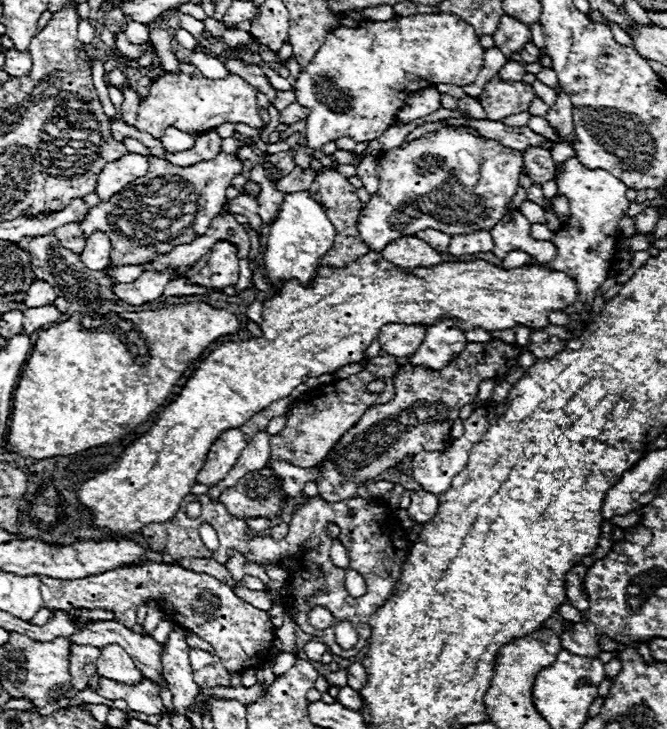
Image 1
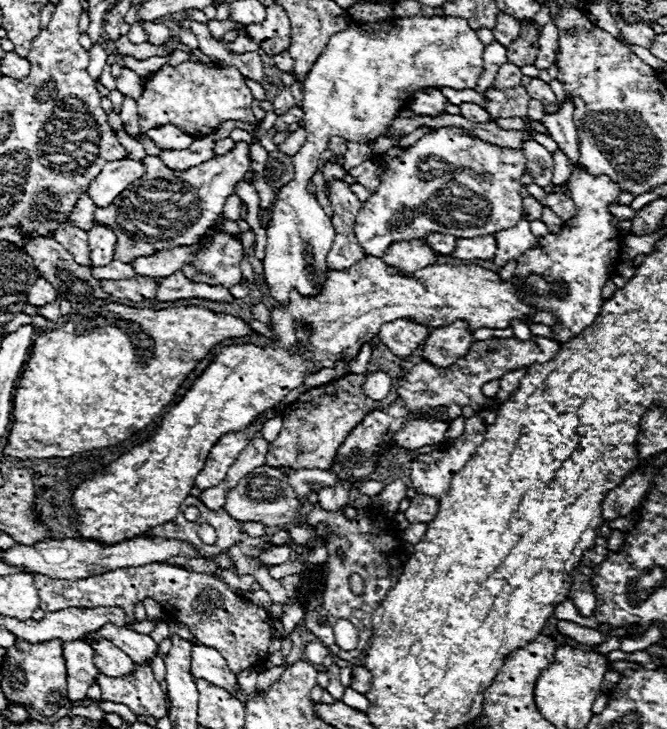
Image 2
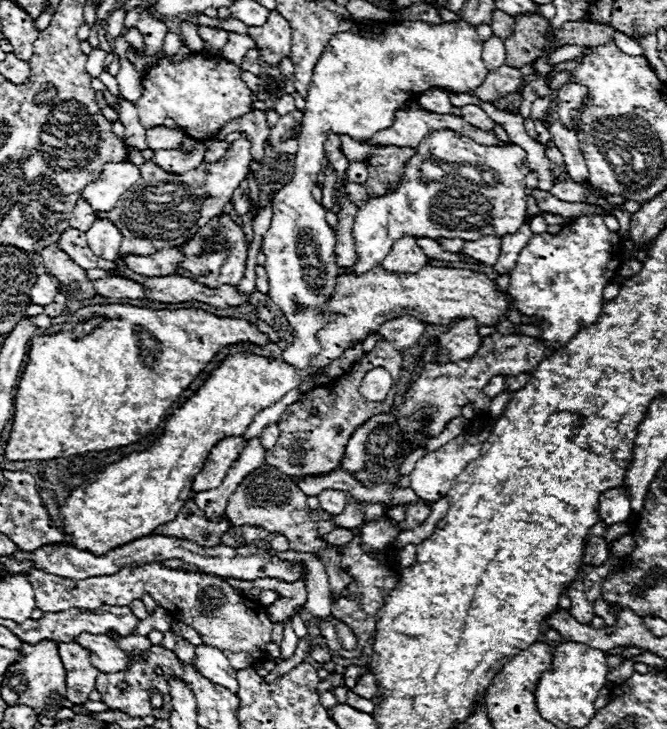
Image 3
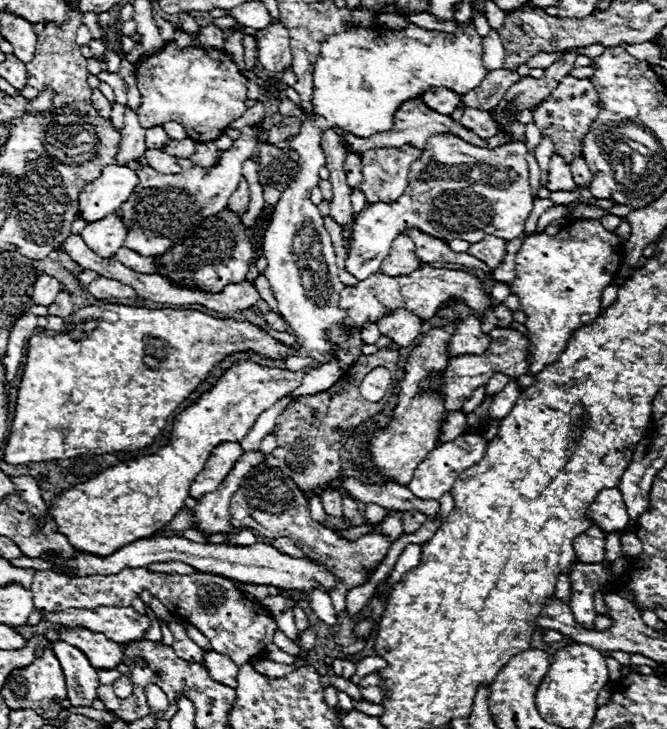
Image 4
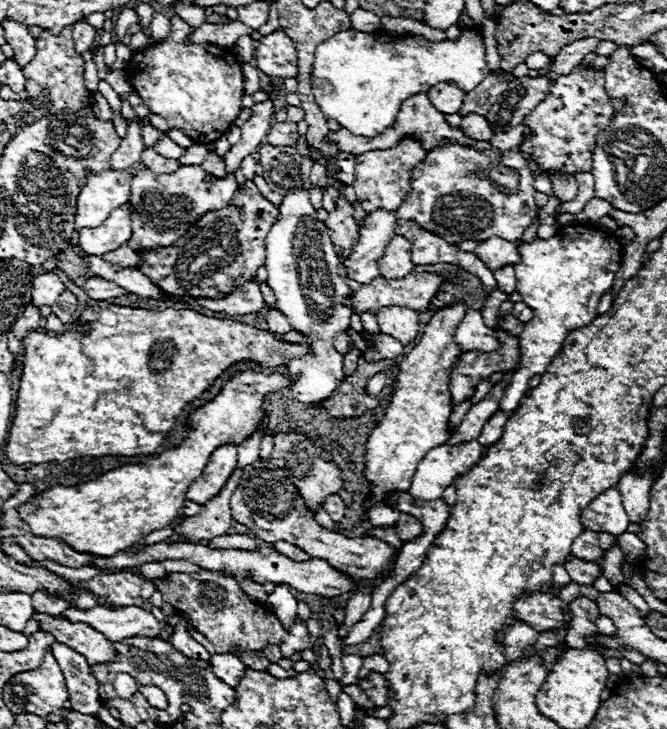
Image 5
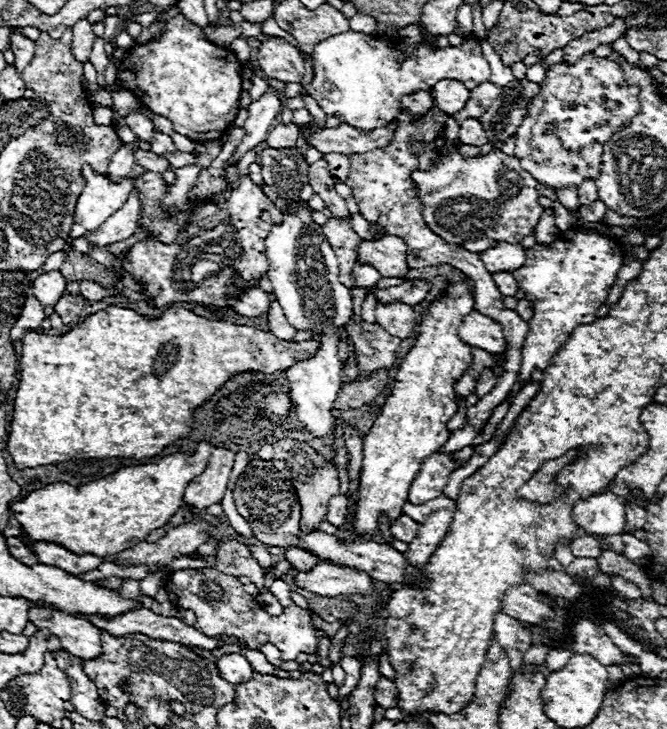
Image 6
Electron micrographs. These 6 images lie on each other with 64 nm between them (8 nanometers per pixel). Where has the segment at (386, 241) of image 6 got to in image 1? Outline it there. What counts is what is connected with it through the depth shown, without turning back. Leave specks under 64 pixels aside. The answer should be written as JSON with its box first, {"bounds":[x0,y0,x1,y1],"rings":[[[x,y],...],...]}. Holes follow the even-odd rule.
{"bounds":[382,238,440,270],"rings":[[[400,238],[398,242],[390,242],[384,250],[382,256],[406,270],[412,268],[428,268],[440,262],[440,252],[436,252],[430,244],[418,238]]]}

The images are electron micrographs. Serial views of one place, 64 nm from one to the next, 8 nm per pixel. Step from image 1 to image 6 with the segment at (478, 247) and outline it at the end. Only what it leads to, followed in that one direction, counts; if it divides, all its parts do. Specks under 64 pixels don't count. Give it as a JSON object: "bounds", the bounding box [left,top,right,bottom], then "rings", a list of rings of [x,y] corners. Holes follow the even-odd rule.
{"bounds":[480,242,526,274],"rings":[[[500,242],[496,248],[480,252],[480,258],[486,270],[490,270],[492,274],[494,272],[514,272],[524,264],[526,252],[522,246],[510,246],[508,242]]]}

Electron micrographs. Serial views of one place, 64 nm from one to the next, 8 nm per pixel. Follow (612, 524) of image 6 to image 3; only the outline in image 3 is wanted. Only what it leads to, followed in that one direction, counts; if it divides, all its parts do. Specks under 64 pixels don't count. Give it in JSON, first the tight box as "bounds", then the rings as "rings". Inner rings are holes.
{"bounds":[598,486,632,526],"rings":[[[622,486],[618,488],[610,488],[602,494],[600,502],[598,502],[598,518],[600,522],[604,522],[606,526],[612,524],[622,524],[630,518],[632,508],[630,508],[630,500],[628,494]]]}

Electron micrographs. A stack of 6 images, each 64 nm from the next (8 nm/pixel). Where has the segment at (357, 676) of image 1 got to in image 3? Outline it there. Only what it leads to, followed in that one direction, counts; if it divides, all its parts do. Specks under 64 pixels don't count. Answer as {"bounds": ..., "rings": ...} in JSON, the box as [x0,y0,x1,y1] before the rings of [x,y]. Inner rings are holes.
{"bounds":[354,674,378,700],"rings":[[[364,674],[364,676],[358,680],[358,684],[354,686],[354,692],[356,692],[358,696],[362,696],[362,698],[372,700],[372,698],[378,694],[378,686],[376,686],[374,674]]]}

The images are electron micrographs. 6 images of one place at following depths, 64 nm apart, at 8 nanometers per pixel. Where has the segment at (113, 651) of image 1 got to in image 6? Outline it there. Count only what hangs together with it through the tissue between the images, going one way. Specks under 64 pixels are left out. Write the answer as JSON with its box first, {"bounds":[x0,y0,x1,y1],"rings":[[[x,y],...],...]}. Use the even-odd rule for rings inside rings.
{"bounds":[28,606,102,660],"rings":[[[34,606],[30,608],[28,620],[36,628],[48,628],[52,634],[60,638],[64,650],[82,660],[96,658],[102,652],[100,630],[96,626],[90,626],[90,622],[82,618],[74,618],[58,610],[38,610]]]}

